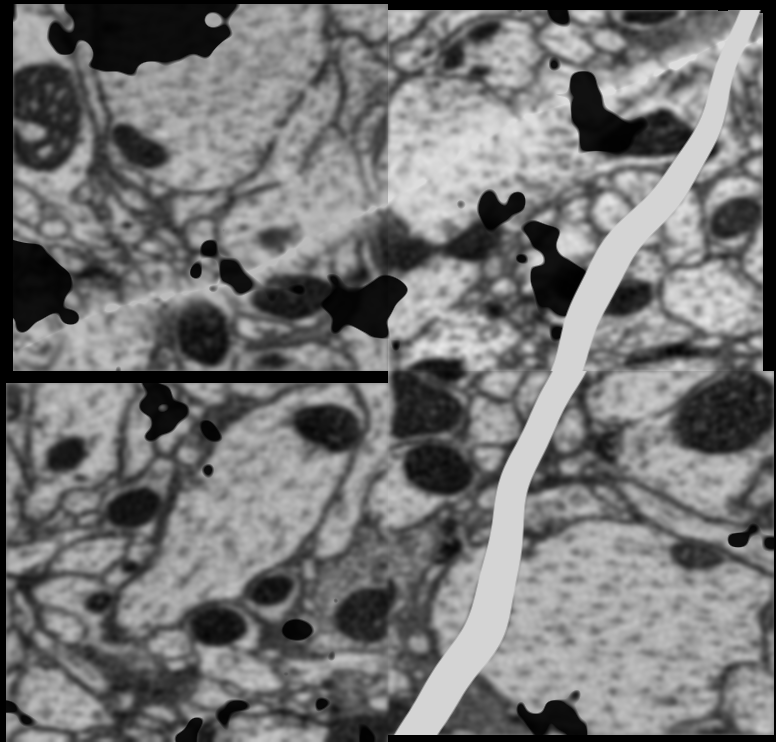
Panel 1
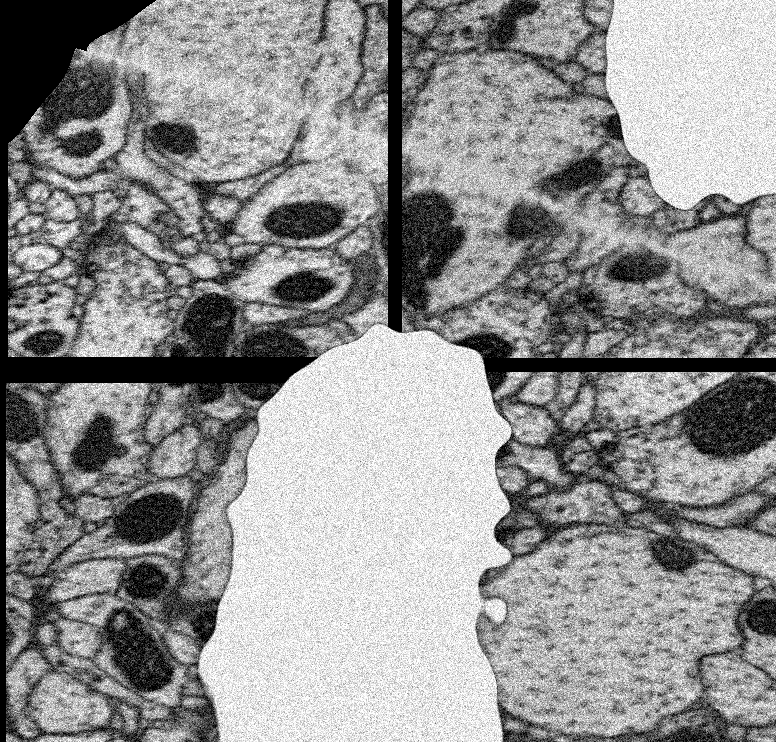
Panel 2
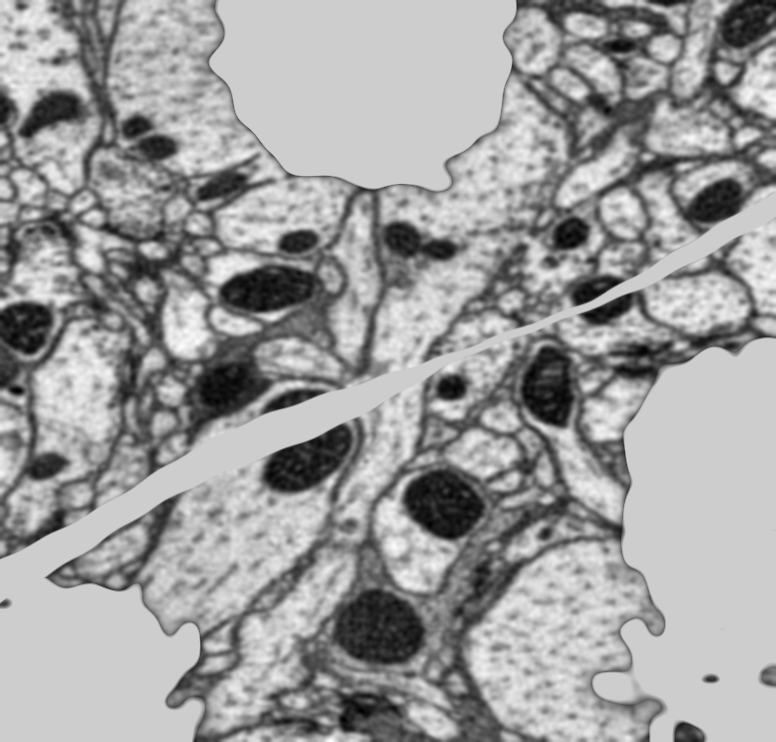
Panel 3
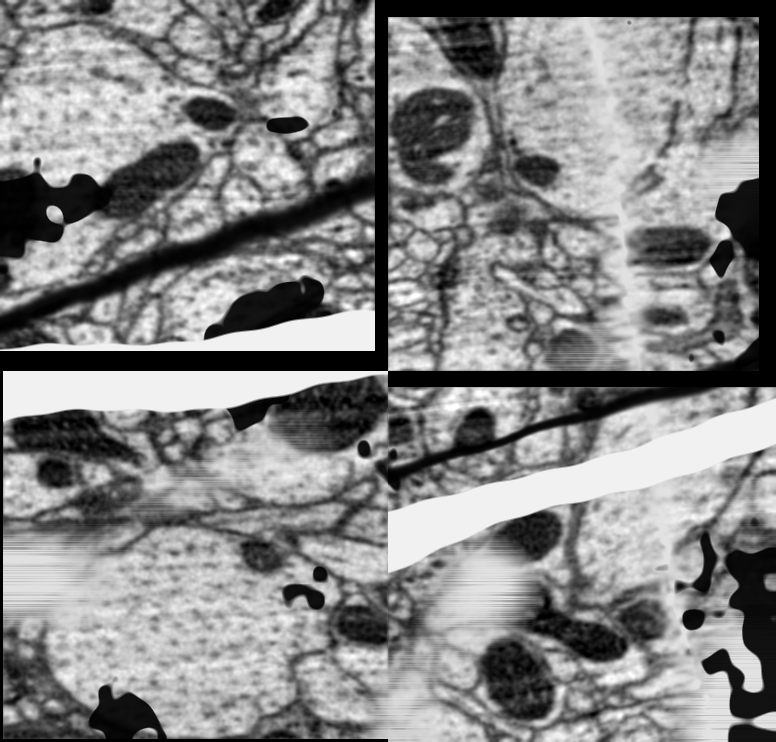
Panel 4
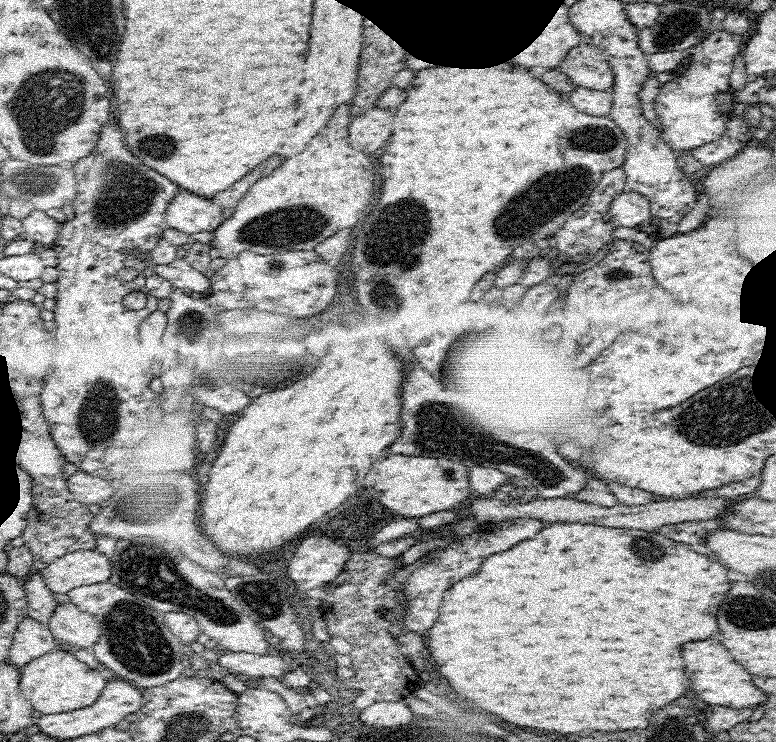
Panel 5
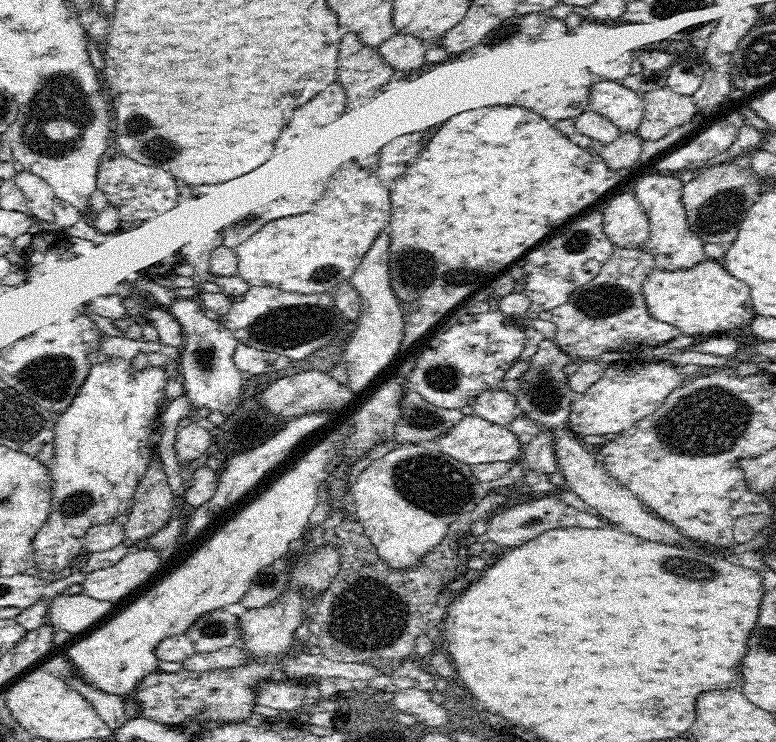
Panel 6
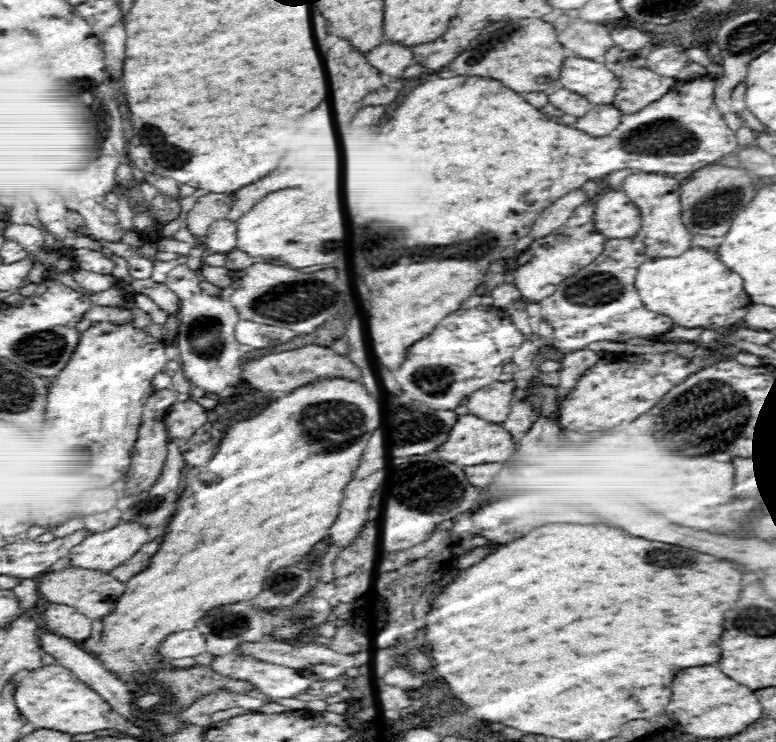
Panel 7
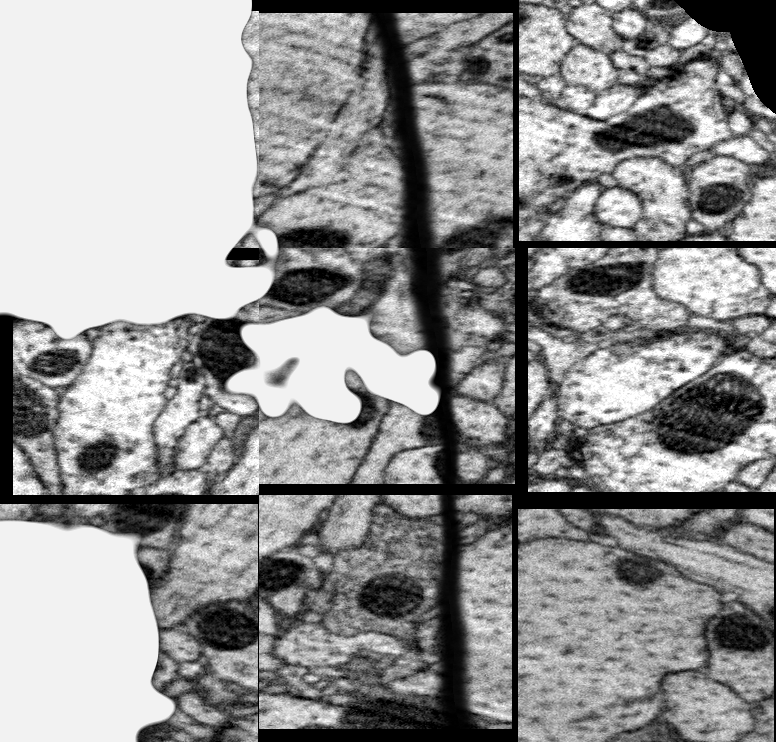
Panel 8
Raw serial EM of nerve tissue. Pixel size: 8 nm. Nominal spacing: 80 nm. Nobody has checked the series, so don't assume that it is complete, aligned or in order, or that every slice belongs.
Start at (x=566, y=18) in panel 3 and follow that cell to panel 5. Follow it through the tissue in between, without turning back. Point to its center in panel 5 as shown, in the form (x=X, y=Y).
(x=650, y=166)

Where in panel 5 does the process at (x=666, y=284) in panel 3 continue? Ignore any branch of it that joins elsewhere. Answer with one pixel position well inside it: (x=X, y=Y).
(x=705, y=265)

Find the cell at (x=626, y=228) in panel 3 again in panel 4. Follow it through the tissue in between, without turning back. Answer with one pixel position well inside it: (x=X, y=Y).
(x=243, y=200)

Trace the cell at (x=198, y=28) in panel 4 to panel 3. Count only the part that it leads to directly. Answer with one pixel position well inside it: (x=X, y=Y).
(x=604, y=73)

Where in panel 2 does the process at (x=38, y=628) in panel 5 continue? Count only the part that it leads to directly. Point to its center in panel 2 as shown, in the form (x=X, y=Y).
(x=26, y=671)

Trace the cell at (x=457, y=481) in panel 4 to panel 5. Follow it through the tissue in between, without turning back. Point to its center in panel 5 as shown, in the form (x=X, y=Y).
(x=87, y=489)

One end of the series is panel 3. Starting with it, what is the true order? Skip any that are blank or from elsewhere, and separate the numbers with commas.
3, 6, 7, 1, 8, 2, 4, 5

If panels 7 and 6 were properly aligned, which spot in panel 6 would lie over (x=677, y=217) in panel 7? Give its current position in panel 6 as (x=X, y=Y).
(x=686, y=220)

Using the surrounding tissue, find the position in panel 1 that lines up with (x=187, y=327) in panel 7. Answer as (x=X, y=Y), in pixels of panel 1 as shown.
(x=181, y=321)

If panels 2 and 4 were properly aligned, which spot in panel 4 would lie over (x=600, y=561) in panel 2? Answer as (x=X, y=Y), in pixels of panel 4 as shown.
(x=195, y=562)

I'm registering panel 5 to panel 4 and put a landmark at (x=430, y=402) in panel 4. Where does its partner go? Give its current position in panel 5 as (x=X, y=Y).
(x=50, y=379)

